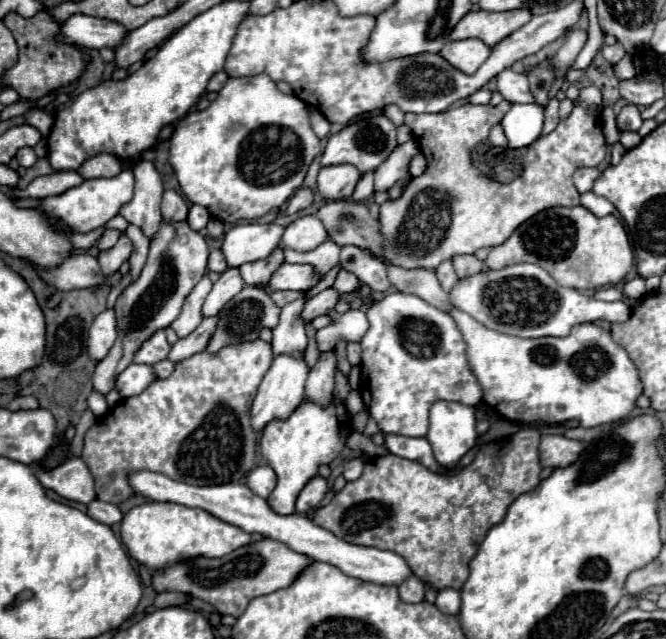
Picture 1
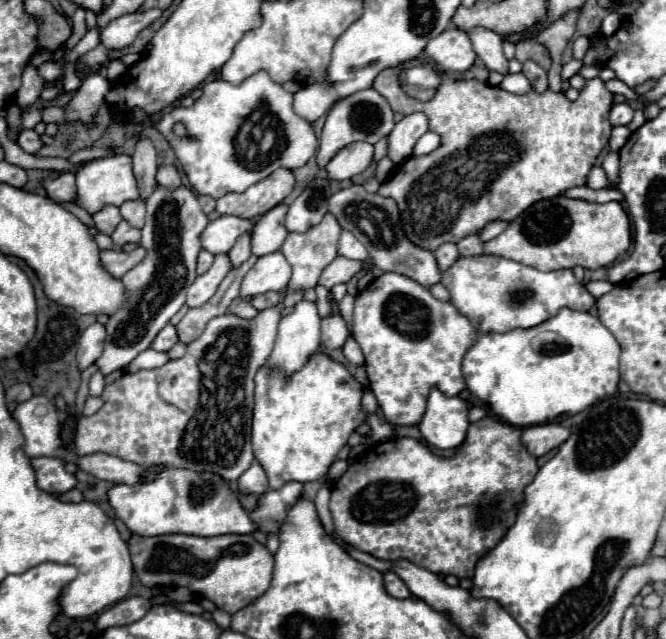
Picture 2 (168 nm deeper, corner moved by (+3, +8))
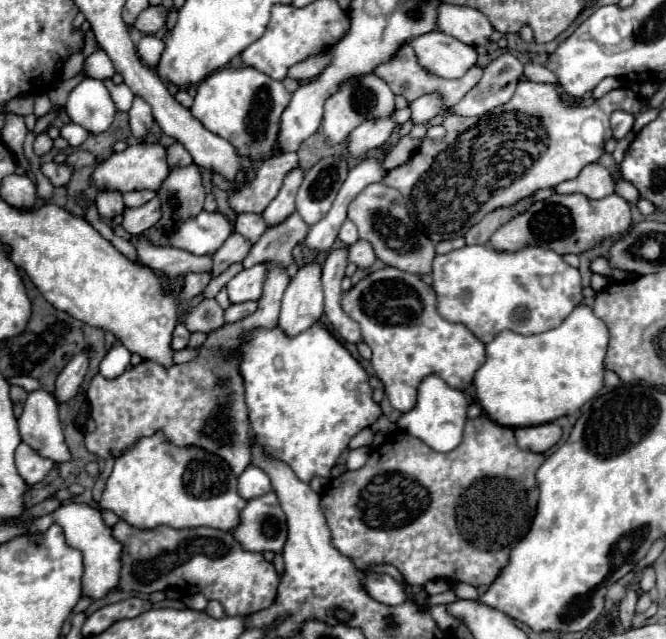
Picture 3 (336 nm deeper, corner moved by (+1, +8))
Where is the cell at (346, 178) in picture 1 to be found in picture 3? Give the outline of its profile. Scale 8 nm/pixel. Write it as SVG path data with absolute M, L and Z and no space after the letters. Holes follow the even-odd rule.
M393 115L379 117L379 119L367 119L359 127L355 127L349 135L347 153L351 157L363 157L369 149L383 147L383 143L389 139L389 135L395 129Z

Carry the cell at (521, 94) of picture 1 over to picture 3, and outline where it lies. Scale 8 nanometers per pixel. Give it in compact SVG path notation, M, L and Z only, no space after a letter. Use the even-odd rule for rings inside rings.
M441 3L437 7L437 29L471 45L471 47L483 47L491 41L493 25L489 19L473 9L473 7L459 7L459 5L449 5Z

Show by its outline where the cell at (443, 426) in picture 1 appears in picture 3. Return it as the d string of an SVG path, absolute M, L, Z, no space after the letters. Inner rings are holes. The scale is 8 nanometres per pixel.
M427 375L419 389L417 389L417 403L411 411L403 413L395 425L397 429L403 429L407 433L411 433L413 437L421 439L423 443L427 443L431 449L435 451L453 451L463 437L463 427L467 421L467 397L463 391L449 387L441 377L437 375Z

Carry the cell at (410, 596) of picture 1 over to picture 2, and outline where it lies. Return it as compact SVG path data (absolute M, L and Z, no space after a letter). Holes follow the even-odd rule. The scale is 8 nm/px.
M385 573L385 589L389 595L397 597L397 599L403 599L403 597L411 597L411 591L407 589L407 585L395 575L395 573Z

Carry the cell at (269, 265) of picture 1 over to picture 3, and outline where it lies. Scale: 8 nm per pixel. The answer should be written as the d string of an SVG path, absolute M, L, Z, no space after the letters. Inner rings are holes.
M299 165L285 175L277 197L263 211L263 217L269 227L281 223L283 219L287 219L295 211L295 195L297 195L301 181L303 181L303 169Z

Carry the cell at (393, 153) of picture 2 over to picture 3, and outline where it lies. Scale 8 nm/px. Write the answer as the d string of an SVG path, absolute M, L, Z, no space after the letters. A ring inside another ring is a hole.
M427 93L427 95L421 95L419 99L415 99L413 103L411 103L411 111L413 111L413 115L411 115L411 121L415 123L415 125L419 125L419 123L427 123L431 117L435 117L439 111L443 109L443 97L441 97L441 93Z

